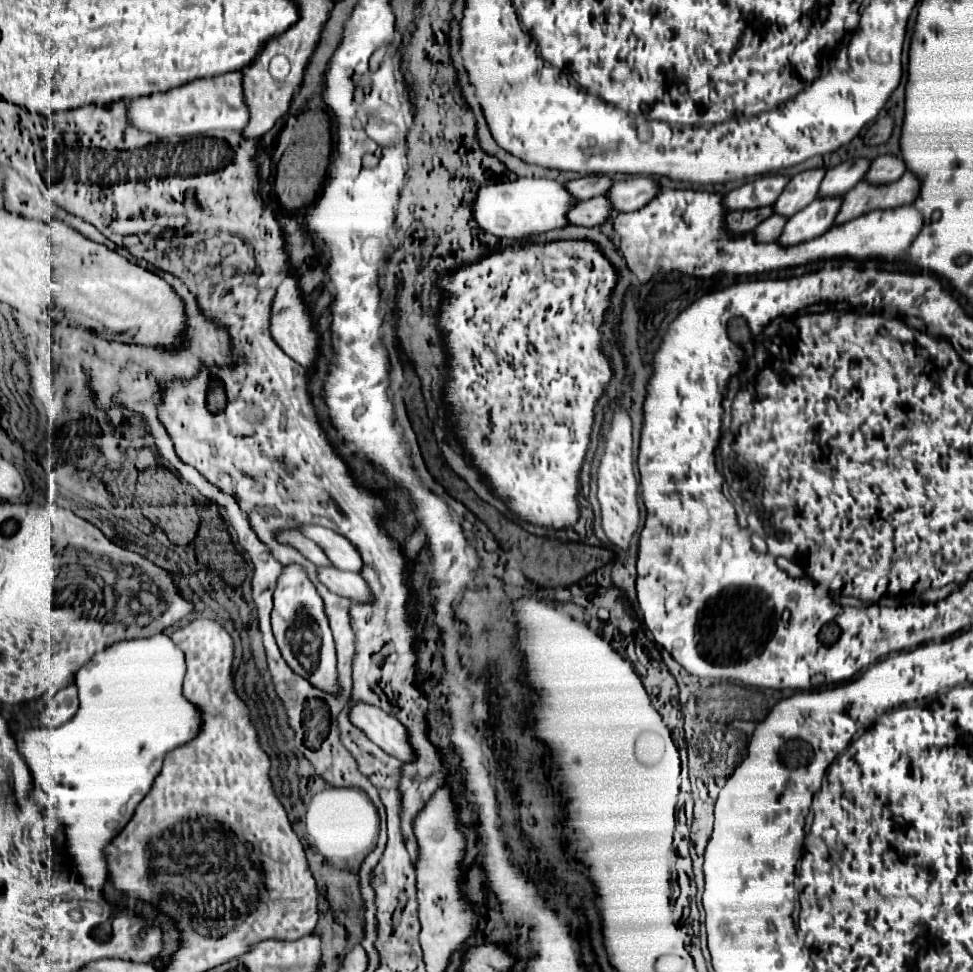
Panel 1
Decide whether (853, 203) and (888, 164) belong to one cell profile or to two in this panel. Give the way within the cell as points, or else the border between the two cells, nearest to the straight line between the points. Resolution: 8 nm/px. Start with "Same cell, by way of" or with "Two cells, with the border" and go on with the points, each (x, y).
Two cells, with the border (865, 179), (872, 184), (889, 184), (899, 180), (907, 169)

